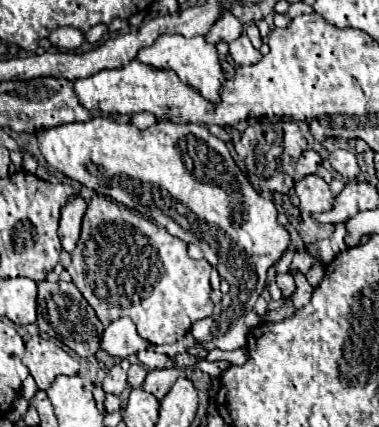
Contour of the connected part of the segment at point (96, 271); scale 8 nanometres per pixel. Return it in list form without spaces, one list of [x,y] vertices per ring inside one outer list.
[[[95,195],[87,205],[87,211],[83,215],[81,239],[75,251],[71,253],[71,265],[67,271],[71,271],[75,287],[95,309],[103,325],[109,325],[119,317],[129,317],[137,325],[139,337],[147,339],[153,345],[175,343],[191,329],[195,321],[205,319],[213,313],[213,289],[209,283],[211,265],[205,259],[191,259],[187,255],[187,243],[167,233],[165,227],[151,223],[151,219],[147,219],[145,215],[121,203],[115,203],[103,195]]]

